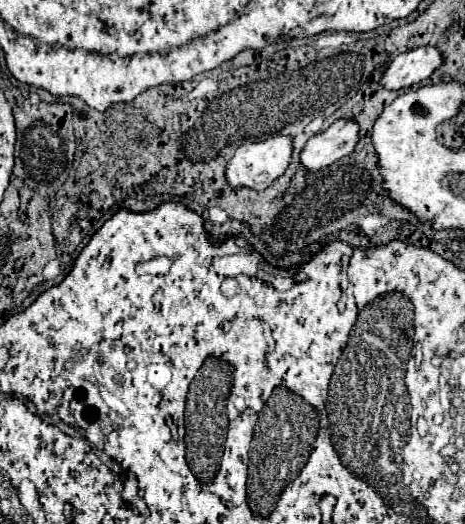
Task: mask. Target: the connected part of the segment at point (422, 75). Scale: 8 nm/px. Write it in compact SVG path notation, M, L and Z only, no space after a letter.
M421 46L399 54L385 70L381 84L389 90L409 88L427 80L443 64L443 54L435 46Z

